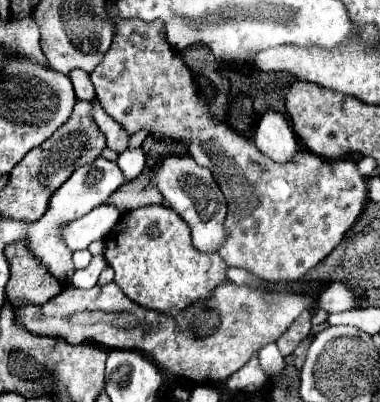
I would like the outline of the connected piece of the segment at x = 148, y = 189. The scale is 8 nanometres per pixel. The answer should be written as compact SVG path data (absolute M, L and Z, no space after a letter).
M140 174L136 180L126 182L108 198L108 202L116 204L122 212L148 204L166 204L166 200L162 200L158 186L154 186L150 174Z

